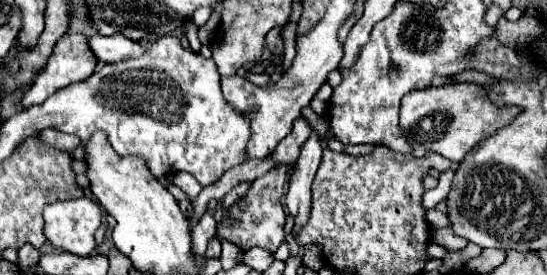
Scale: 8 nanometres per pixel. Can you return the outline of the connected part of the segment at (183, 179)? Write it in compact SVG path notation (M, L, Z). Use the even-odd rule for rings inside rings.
M176 173L172 177L172 183L174 185L180 185L180 189L188 191L188 195L192 195L192 199L202 191L202 185L196 183L196 179L190 175L190 173Z

